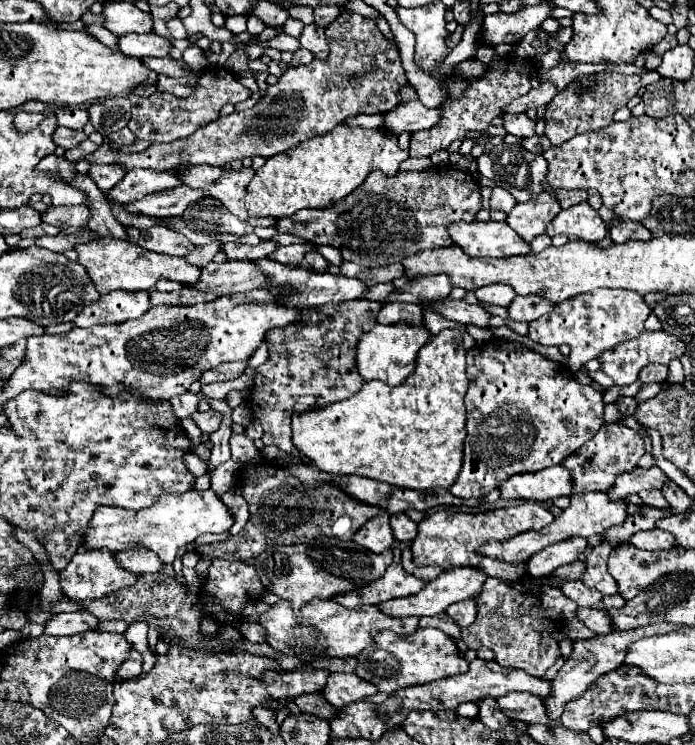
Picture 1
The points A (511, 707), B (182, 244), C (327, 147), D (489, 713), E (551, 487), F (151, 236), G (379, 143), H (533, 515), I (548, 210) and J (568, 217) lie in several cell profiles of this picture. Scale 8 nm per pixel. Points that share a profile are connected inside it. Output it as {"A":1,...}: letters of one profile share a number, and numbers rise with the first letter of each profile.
{"A":1,"B":2,"C":3,"D":4,"E":5,"F":2,"G":3,"H":6,"I":7,"J":8}

